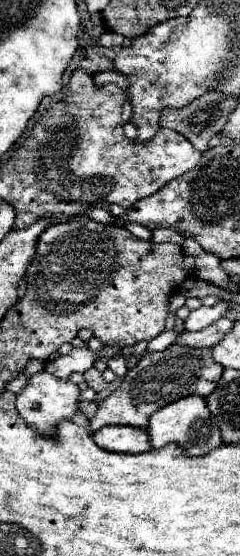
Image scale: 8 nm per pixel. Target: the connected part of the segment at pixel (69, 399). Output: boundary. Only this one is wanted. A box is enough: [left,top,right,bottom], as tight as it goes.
[16,369,78,435]

